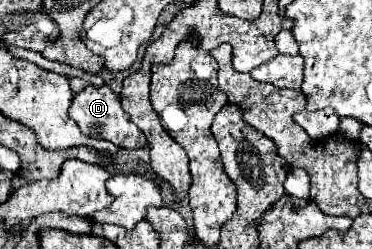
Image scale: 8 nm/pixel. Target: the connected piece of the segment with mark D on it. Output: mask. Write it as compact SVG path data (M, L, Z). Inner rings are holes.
M93 85L85 87L73 99L69 115L71 115L71 119L77 121L77 125L81 127L81 131L87 133L87 135L91 135L91 137L107 139L107 141L111 141L111 143L115 143L117 147L123 147L123 149L141 149L141 147L147 145L145 135L131 121L131 117L123 111L121 97L117 93L113 93L107 85L103 85L103 87L93 87Z

